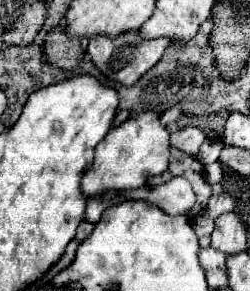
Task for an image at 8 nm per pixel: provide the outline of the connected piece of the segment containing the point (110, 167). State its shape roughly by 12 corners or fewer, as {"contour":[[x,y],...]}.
{"contour":[[156,113],[96,145],[86,199],[130,191],[168,169],[170,133]]}

